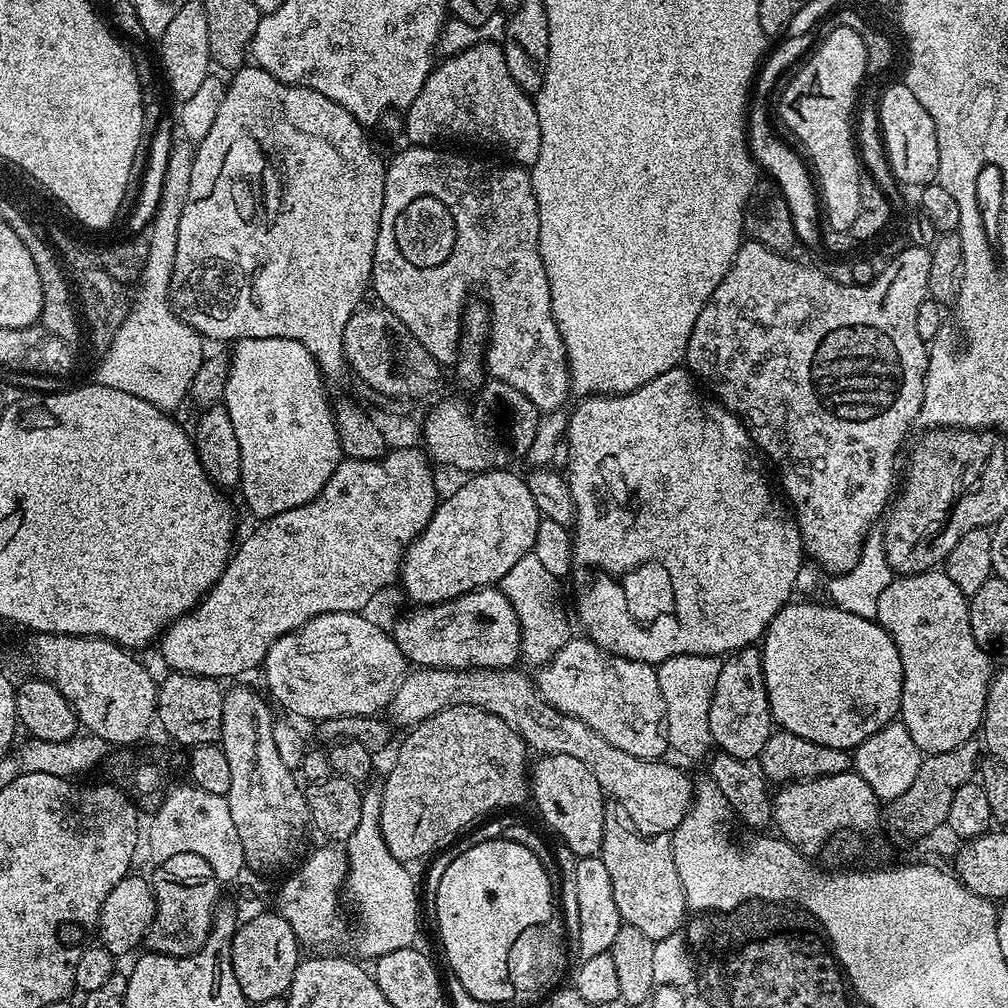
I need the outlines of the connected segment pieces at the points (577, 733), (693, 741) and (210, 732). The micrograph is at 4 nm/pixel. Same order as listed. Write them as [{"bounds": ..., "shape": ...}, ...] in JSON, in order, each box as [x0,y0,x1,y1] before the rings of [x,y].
[{"bounds":[390,667,693,836],"shape":[[[417,667],[405,675],[397,686],[396,693],[392,695],[390,713],[392,712],[393,717],[391,716],[391,719],[393,721],[396,719],[400,724],[415,726],[450,706],[469,704],[475,708],[481,708],[502,718],[502,722],[506,722],[506,726],[510,726],[526,741],[533,753],[546,756],[570,754],[570,758],[578,758],[578,762],[582,762],[590,770],[590,774],[594,774],[594,778],[598,778],[598,786],[604,792],[605,797],[626,806],[626,814],[630,814],[630,818],[634,818],[634,826],[638,826],[638,830],[643,836],[667,836],[675,832],[677,826],[682,822],[682,818],[687,814],[688,807],[692,805],[693,777],[688,777],[682,769],[675,768],[672,764],[664,764],[663,759],[643,760],[634,758],[634,754],[626,754],[626,750],[618,750],[618,746],[606,742],[606,738],[602,738],[602,734],[598,734],[598,730],[590,730],[590,726],[586,726],[586,722],[582,722],[570,714],[562,714],[562,710],[547,704],[540,696],[540,689],[536,687],[533,677],[516,671],[515,667],[470,668],[467,670]]]},{"bounds":[657,655,723,758],"shape":[[[676,655],[657,665],[663,702],[667,706],[665,736],[669,749],[688,758],[700,758],[712,748],[709,726],[710,702],[723,661],[717,656]]]},{"bounds":[156,672,224,746],"shape":[[[185,672],[167,673],[168,677],[158,684],[156,693],[156,720],[164,732],[180,744],[195,746],[217,743],[222,734],[222,706],[224,692],[211,676],[195,676]]]}]

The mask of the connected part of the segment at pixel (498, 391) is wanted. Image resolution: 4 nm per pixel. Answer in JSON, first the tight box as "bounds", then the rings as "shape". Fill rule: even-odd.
{"bounds":[422,379,542,474],"shape":[[[489,379],[475,393],[476,401],[472,404],[472,409],[468,412],[468,404],[464,400],[444,400],[432,413],[423,421],[422,424],[422,444],[426,449],[429,457],[437,465],[449,464],[452,468],[457,468],[463,474],[475,474],[489,470],[504,470],[509,467],[511,460],[524,460],[528,455],[530,446],[534,446],[534,438],[538,434],[540,417],[542,415],[539,408],[522,394],[522,390],[514,390],[501,380]],[[468,444],[481,444],[484,449],[481,452],[475,452],[474,449],[468,448]]]}

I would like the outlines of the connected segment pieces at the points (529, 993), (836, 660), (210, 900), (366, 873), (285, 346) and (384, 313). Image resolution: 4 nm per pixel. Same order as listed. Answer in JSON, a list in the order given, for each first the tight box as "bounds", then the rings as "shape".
[{"bounds":[504,891,569,1006],"shape":[[[555,891],[548,895],[548,916],[544,920],[532,920],[532,924],[524,924],[512,940],[508,940],[508,956],[504,956],[504,980],[508,980],[508,996],[504,996],[504,1006],[514,1006],[515,1004],[536,1004],[552,995],[561,987],[560,979],[569,971],[568,968],[568,948],[564,945],[564,920],[560,917],[560,904]]]},{"bounds":[760,598,902,750],"shape":[[[804,598],[801,604],[790,602],[782,610],[778,610],[778,614],[770,622],[770,626],[764,631],[762,637],[760,657],[762,658],[762,670],[764,671],[766,694],[770,702],[772,719],[783,731],[798,734],[798,738],[806,738],[818,746],[855,750],[859,744],[866,742],[866,738],[870,738],[870,734],[878,734],[878,730],[882,730],[899,717],[900,703],[902,702],[902,658],[898,654],[898,646],[894,642],[894,638],[890,638],[887,630],[881,624],[877,624],[875,620],[858,618],[858,614],[850,614],[831,602],[815,604],[814,601],[808,599],[812,598]]]},{"bounds":[146,876,221,956],"shape":[[[160,876],[151,881],[152,893],[156,899],[156,913],[146,937],[147,951],[157,952],[163,956],[195,956],[200,947],[209,943],[208,935],[214,931],[212,916],[220,899],[221,885],[215,879],[196,880],[191,884],[188,880],[175,880],[172,876]]]},{"bounds":[346,787,420,958],"shape":[[[365,787],[362,798],[362,822],[358,830],[348,837],[346,851],[346,892],[356,903],[360,915],[360,937],[356,948],[364,956],[375,958],[390,954],[390,950],[411,948],[417,943],[416,931],[420,928],[420,900],[416,897],[416,880],[408,873],[409,865],[390,854],[390,846],[382,838],[380,811],[382,791],[379,787]]]},{"bounds":[223,338,343,520],"shape":[[[252,338],[242,339],[234,345],[234,352],[230,354],[229,378],[226,384],[223,404],[230,414],[230,420],[234,425],[234,434],[237,435],[239,460],[240,460],[240,482],[239,489],[242,490],[244,500],[249,510],[256,516],[255,519],[265,520],[272,516],[284,513],[286,510],[296,509],[300,505],[304,505],[308,501],[312,501],[314,497],[321,492],[322,486],[326,484],[330,478],[330,474],[337,468],[343,459],[339,435],[337,433],[336,419],[333,407],[329,406],[326,396],[326,382],[320,373],[315,358],[306,350],[304,344],[296,339],[284,338]]]},{"bounds":[343,306,443,400],"shape":[[[382,306],[359,309],[343,330],[343,354],[351,373],[372,391],[390,400],[424,398],[440,386],[443,367],[407,330],[398,316]]]}]

